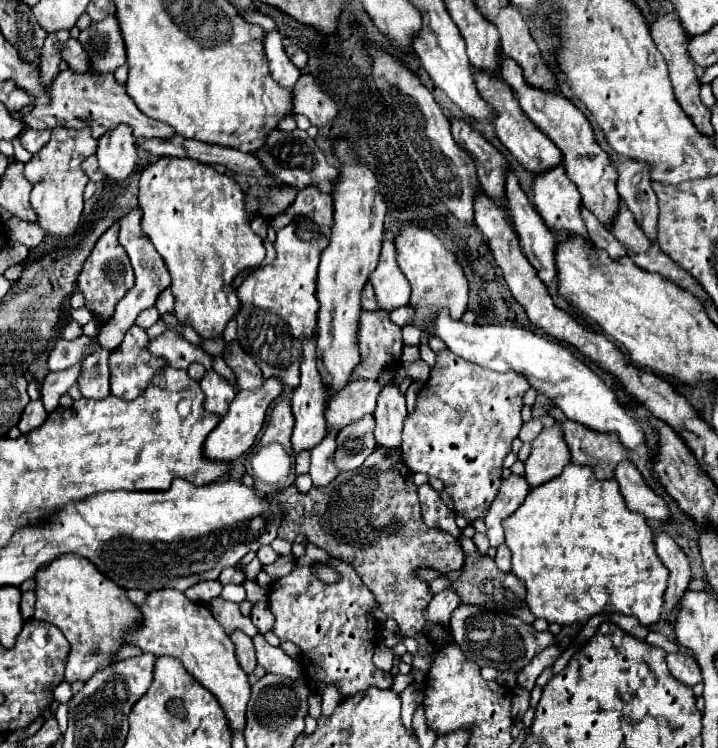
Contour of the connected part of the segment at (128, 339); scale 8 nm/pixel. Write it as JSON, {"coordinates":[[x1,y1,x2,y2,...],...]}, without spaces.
{"coordinates":[[130,327,122,345,110,355,110,391,122,399,134,399,148,387,154,373,166,361,148,353,148,335,140,327]]}

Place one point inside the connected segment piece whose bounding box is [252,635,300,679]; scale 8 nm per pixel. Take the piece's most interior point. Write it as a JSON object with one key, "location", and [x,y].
{"location":[273,659]}

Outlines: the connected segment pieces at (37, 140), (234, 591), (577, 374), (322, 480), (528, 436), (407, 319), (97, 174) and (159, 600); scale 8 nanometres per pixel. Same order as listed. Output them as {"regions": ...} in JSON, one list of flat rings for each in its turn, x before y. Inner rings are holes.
{"regions":[[[28,129,28,131,24,131,20,135,22,147,26,147,26,151,30,151,30,153,40,151,48,143,48,139,50,139,50,131,48,129,44,129,44,131,32,131,32,129]],[[226,585,220,597,228,599,228,601,234,601,234,603,242,603,246,599,246,591,244,591,242,585]],[[442,311,430,325,428,331,434,331,446,347,458,357,478,363,492,371,518,371,522,373,530,387,538,393,544,393,552,405,560,407,566,417,572,421,586,425,592,431,600,433,616,433,620,443,632,451,644,443,644,431,636,425,636,421,628,415,628,411,620,405,616,391,606,385,588,365,576,359,560,341,540,337,524,327,504,327,504,325,466,325,462,321,450,319,446,311]],[[338,429,326,431,326,437,322,439,322,443,318,443,310,451,310,477,316,487,324,487,326,483,332,483,340,475,338,467,334,467,336,435,338,435]],[[530,419,528,423,524,423,524,427,522,427,518,437,520,437,522,443,530,443,530,441,534,441,538,437,540,431,542,431,542,423,538,419]],[[398,307,398,309,390,311,390,319,394,319,394,323,398,327,410,325,414,321,414,315,416,315,416,311,412,307]],[[96,155,88,157,88,159,82,163,82,169,84,169,86,175,90,177,90,181,102,181,102,179,104,179,104,175,102,175,102,171,100,171,100,167,98,167]],[[162,589,152,591,146,603,140,607,144,613,142,627,126,635,126,643,138,645,156,657,168,655,184,663,186,671,206,689,214,693,222,711,226,713,232,731,244,731,246,727,246,705,250,701,248,675,238,667,234,655,234,643,224,633,220,623,214,619,204,603,192,603,182,591]]]}

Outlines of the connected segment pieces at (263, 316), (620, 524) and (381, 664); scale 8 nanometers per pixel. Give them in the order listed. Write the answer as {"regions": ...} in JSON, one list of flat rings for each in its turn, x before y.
{"regions":[[[294,223,282,227,278,231,278,239,274,243,276,247,276,259,272,265,264,265,250,273,244,283,238,287,238,297,242,301,242,309,236,315,238,321,238,343,242,349,258,363,262,369,264,377,278,377,286,387,296,389,300,383,300,363,302,363,302,341,314,337,316,329,316,311,318,311,318,301,316,301,316,273,318,273,318,263,320,263,320,253,328,247,328,237,320,233,318,239,304,241,298,237]],[[570,463,556,479,530,489,522,507,504,519,504,533,506,545,512,549,512,573,526,583,528,607,536,617,558,625,584,625,590,617,612,611,632,615,644,627,658,621,668,569,656,557,654,533,646,517,626,507,616,479,598,481,590,467]],[[378,645,374,649,374,663,378,669,382,671,390,671,392,665,394,665,394,655,392,655,392,649,384,647,384,645]]]}

